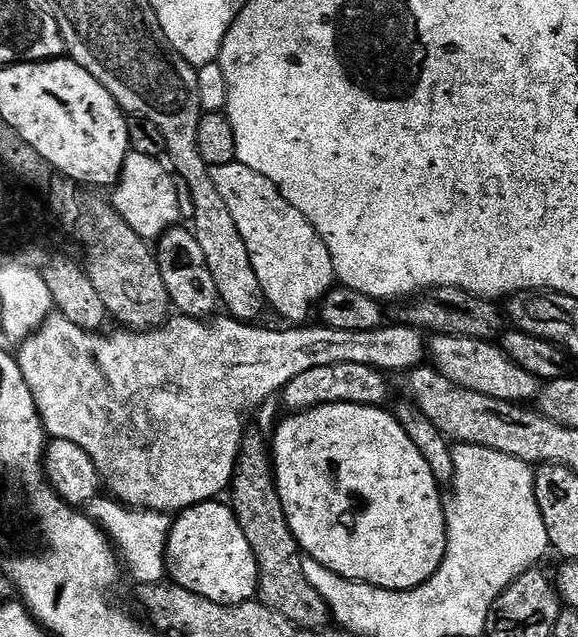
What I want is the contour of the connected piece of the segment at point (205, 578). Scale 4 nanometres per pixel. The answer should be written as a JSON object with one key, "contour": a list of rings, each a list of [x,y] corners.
{"contour":[[[216,499],[191,505],[174,518],[167,540],[167,572],[174,584],[185,587],[185,591],[193,591],[193,595],[213,599],[213,603],[222,605],[240,605],[256,600],[259,592],[259,563],[255,558],[255,549],[241,529],[241,523],[235,518],[230,504],[223,502],[222,505],[221,502]]]}

